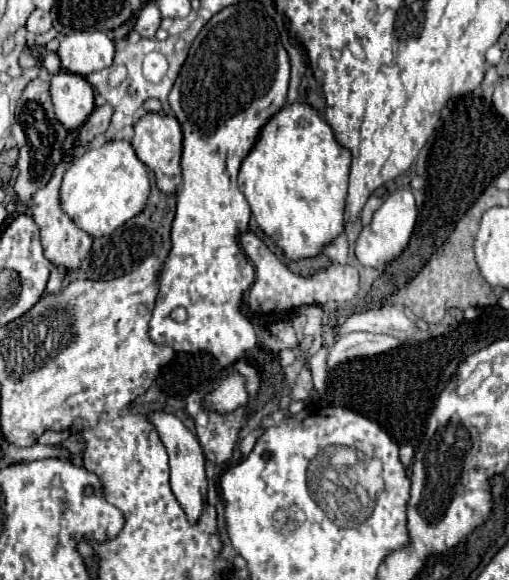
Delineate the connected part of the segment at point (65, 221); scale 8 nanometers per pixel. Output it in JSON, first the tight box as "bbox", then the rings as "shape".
{"bbox":[31,155,93,271],"shape":[[[65,155],[63,161],[55,167],[53,171],[53,177],[49,179],[49,183],[39,189],[35,195],[33,195],[33,201],[31,201],[31,217],[35,219],[35,223],[41,227],[41,243],[43,243],[43,249],[45,249],[45,257],[53,263],[53,265],[63,265],[67,271],[73,271],[81,265],[81,261],[85,259],[85,255],[89,253],[91,245],[93,245],[93,237],[89,233],[85,233],[83,229],[79,229],[71,219],[69,215],[61,209],[61,197],[59,197],[59,187],[61,187],[61,179],[69,167],[69,163],[73,161],[73,155]]]}

